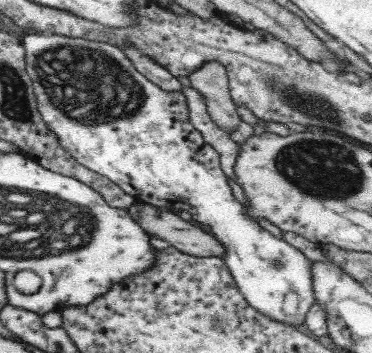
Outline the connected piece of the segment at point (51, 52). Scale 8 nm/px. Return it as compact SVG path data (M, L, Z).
M27 31L23 36L23 46L39 110L53 133L60 137L61 145L76 157L77 162L113 180L138 202L171 209L176 214L187 211L192 220L208 226L216 238L227 246L224 258L227 267L235 275L240 292L252 307L260 314L287 325L305 324L308 312L317 300L313 262L292 244L264 230L257 220L249 217L245 204L234 198L228 176L221 167L221 154L206 142L204 135L192 124L188 98L183 92L163 90L163 87L144 77L123 50L108 42Z

